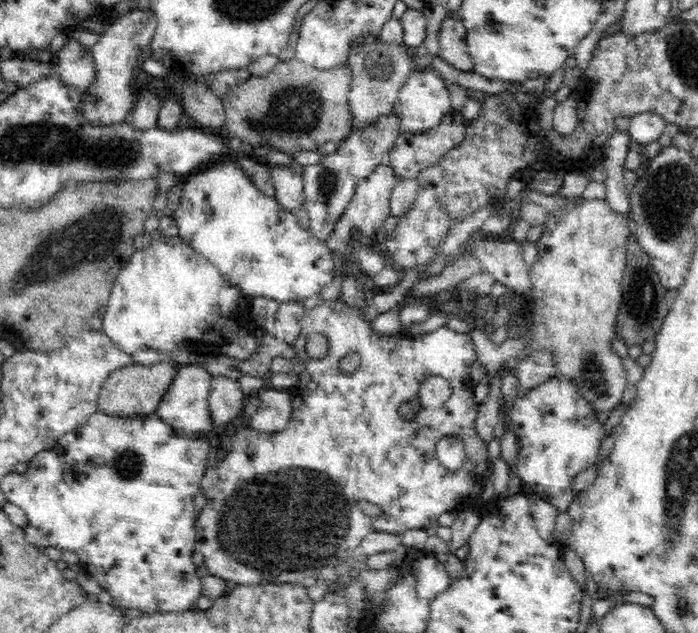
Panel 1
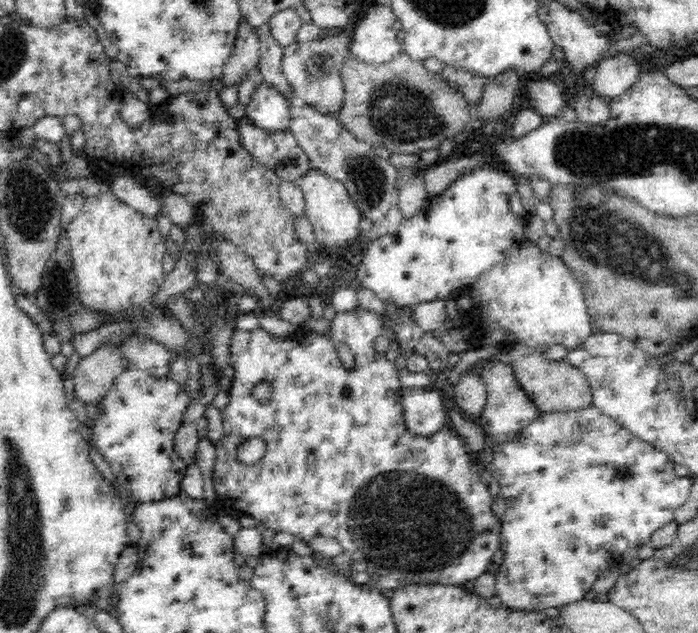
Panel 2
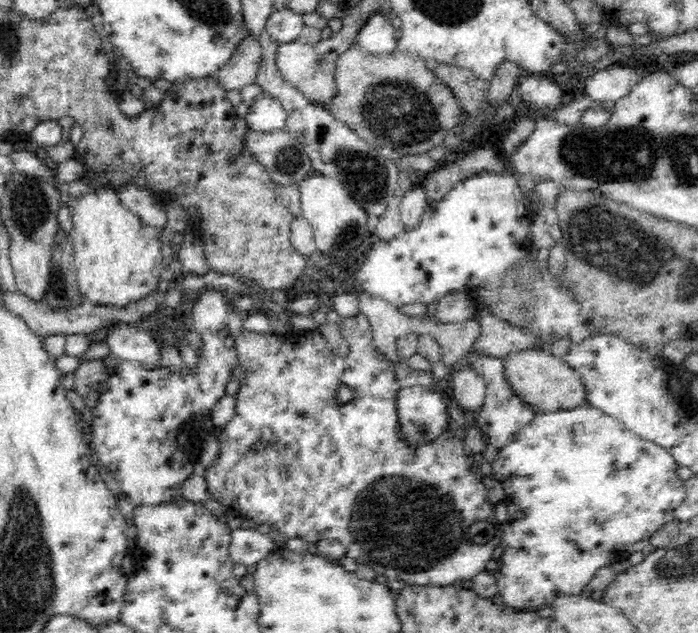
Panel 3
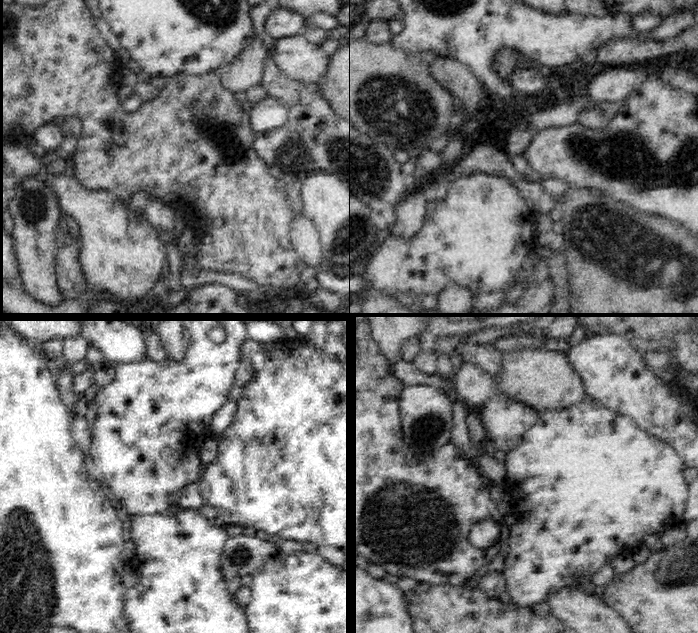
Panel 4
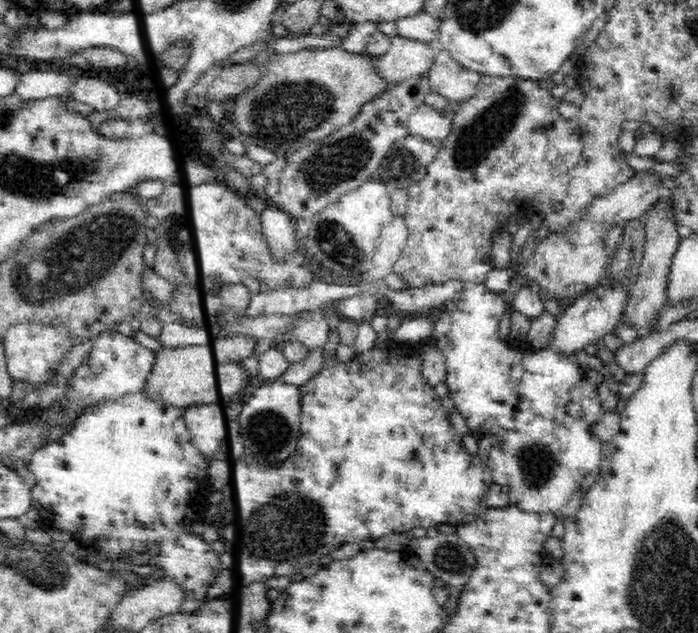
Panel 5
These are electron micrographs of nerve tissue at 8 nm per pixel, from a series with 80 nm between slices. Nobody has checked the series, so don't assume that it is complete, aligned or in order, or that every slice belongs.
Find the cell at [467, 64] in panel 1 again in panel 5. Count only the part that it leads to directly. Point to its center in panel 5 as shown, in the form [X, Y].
[447, 79]

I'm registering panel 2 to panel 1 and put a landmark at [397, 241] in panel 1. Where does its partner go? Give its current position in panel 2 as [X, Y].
[300, 241]

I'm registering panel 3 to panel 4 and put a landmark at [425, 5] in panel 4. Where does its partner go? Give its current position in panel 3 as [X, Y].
[425, 9]

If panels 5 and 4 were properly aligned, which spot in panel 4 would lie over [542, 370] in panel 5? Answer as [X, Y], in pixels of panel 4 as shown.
[144, 373]

